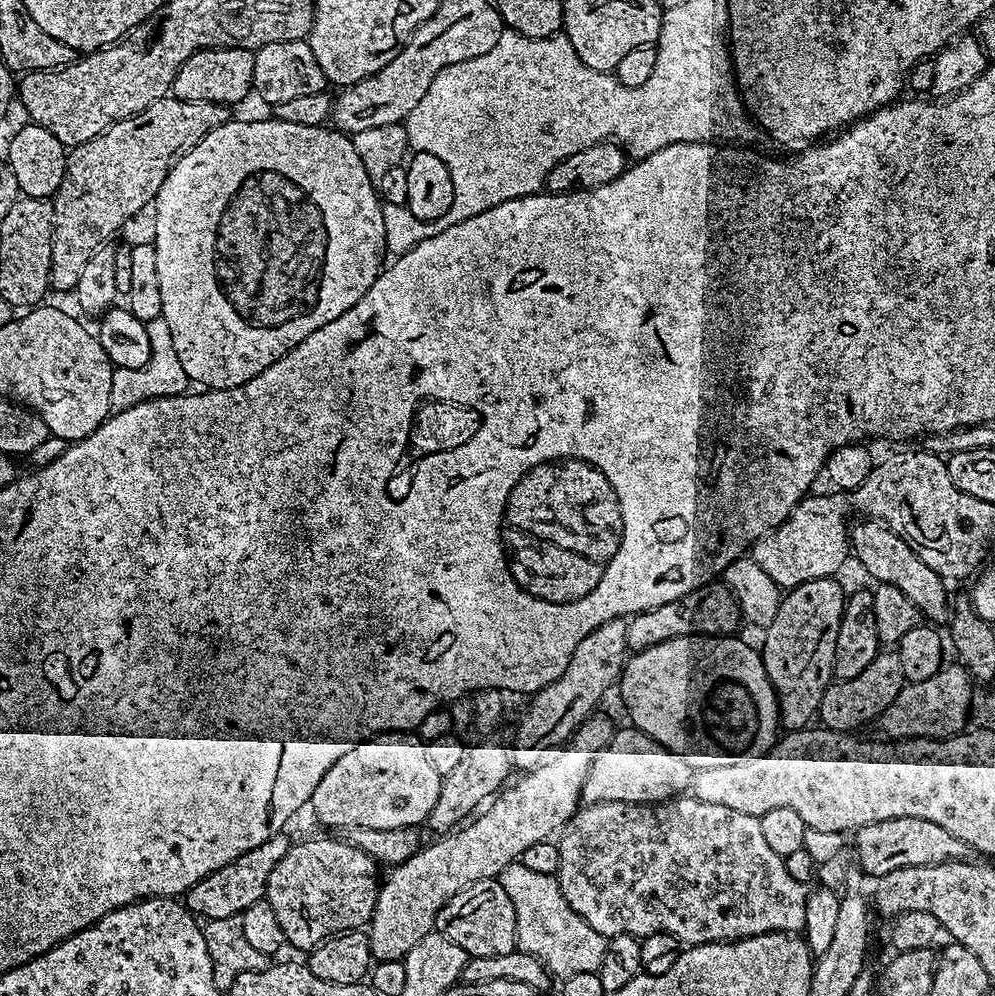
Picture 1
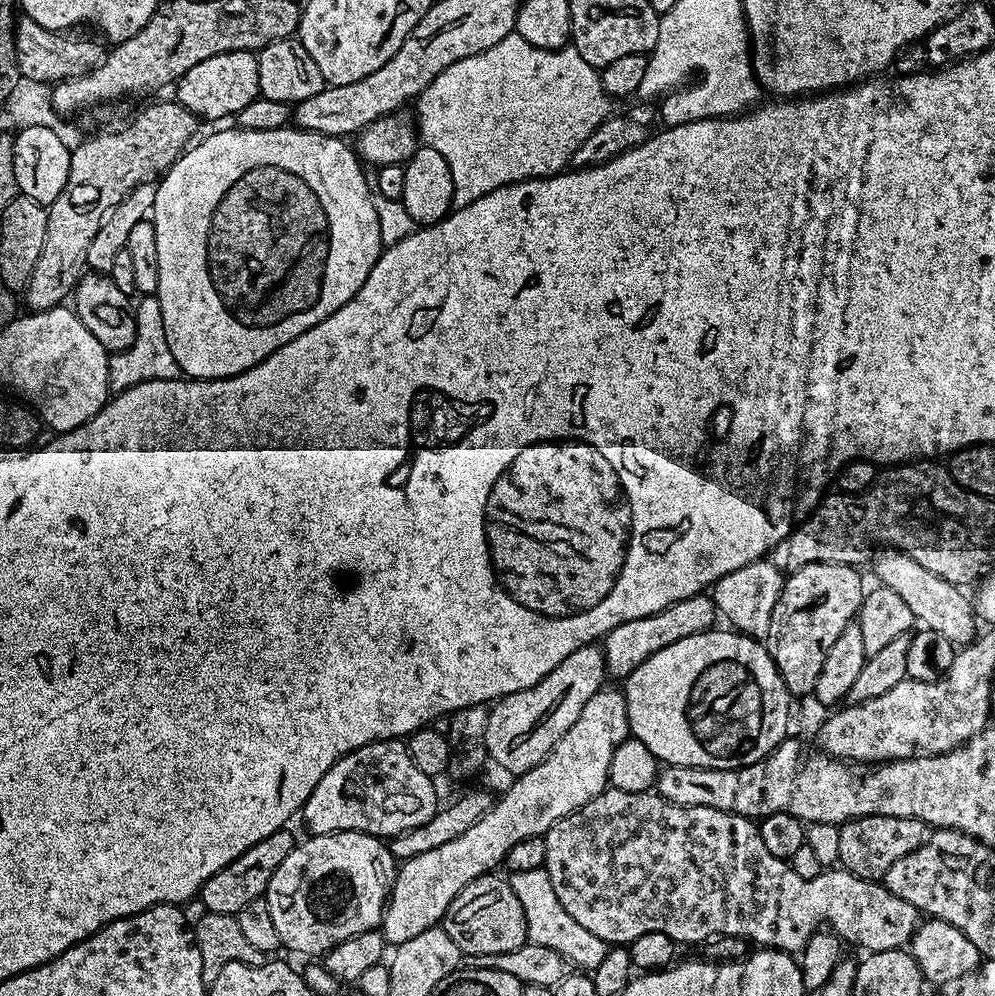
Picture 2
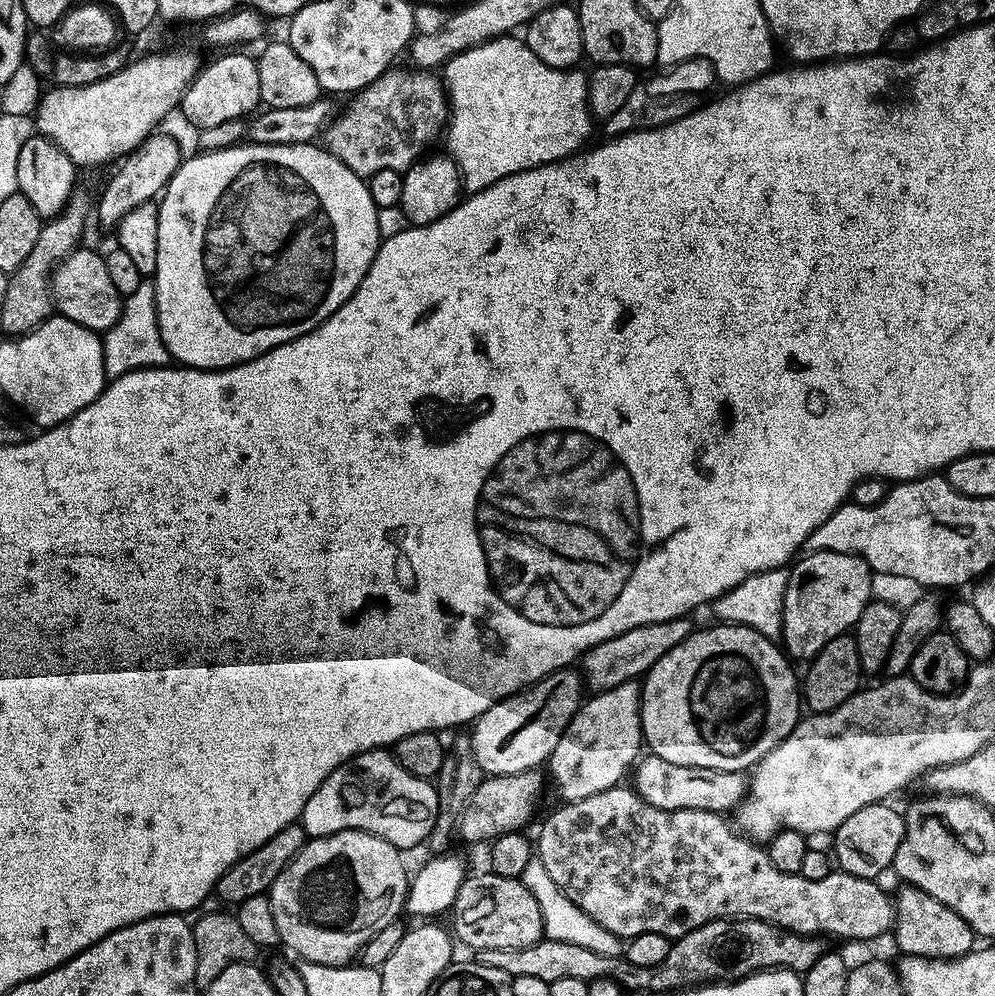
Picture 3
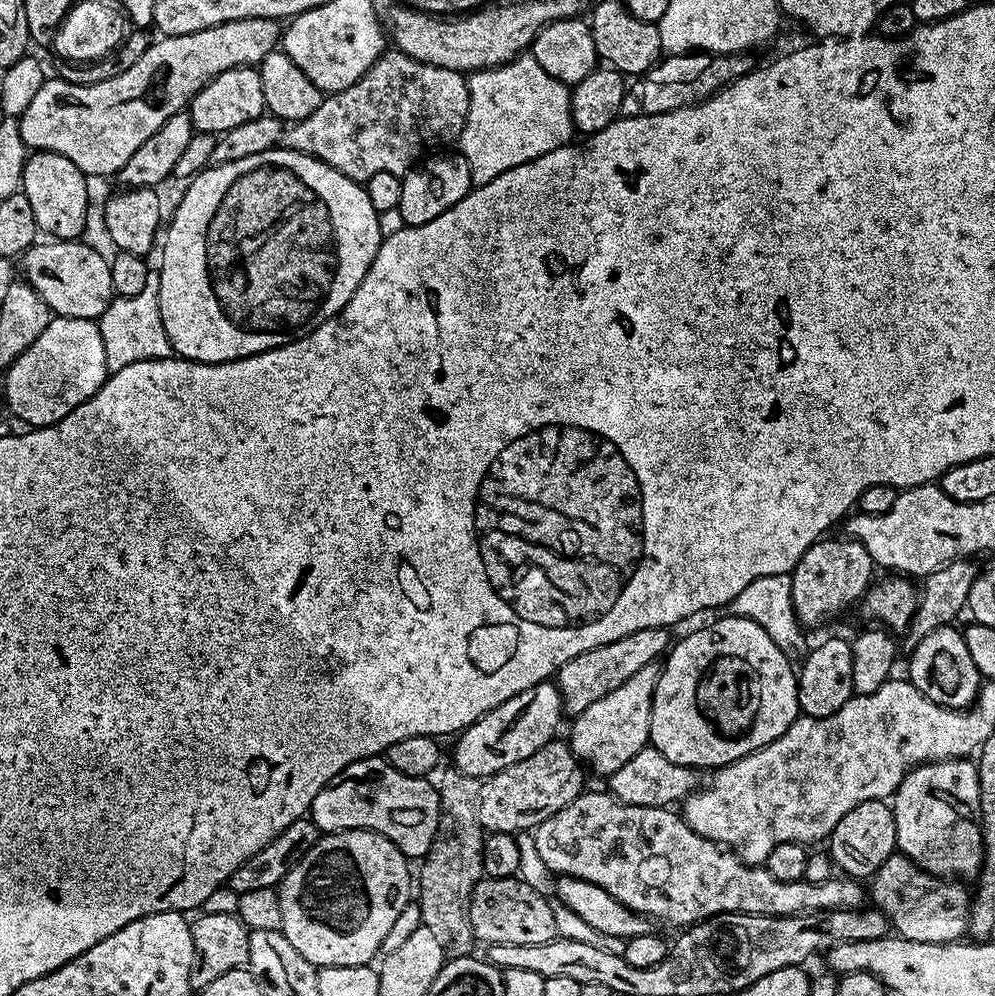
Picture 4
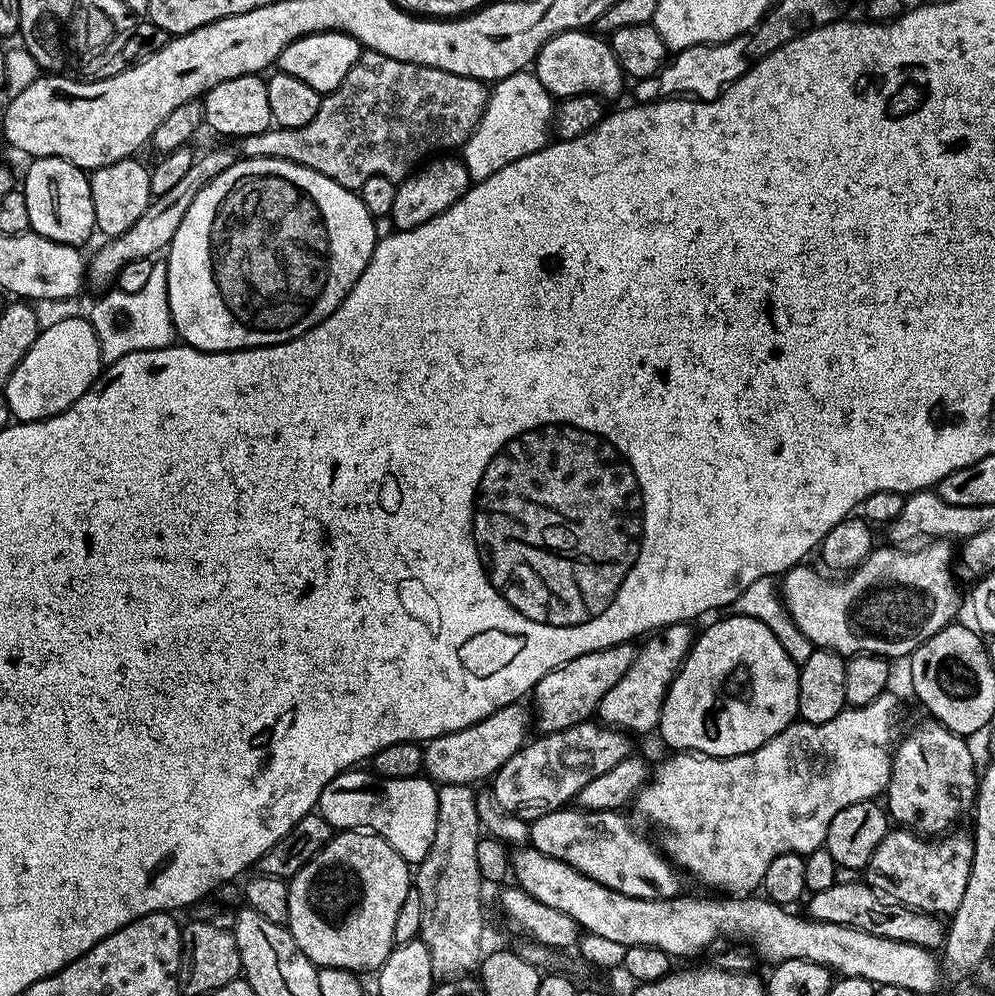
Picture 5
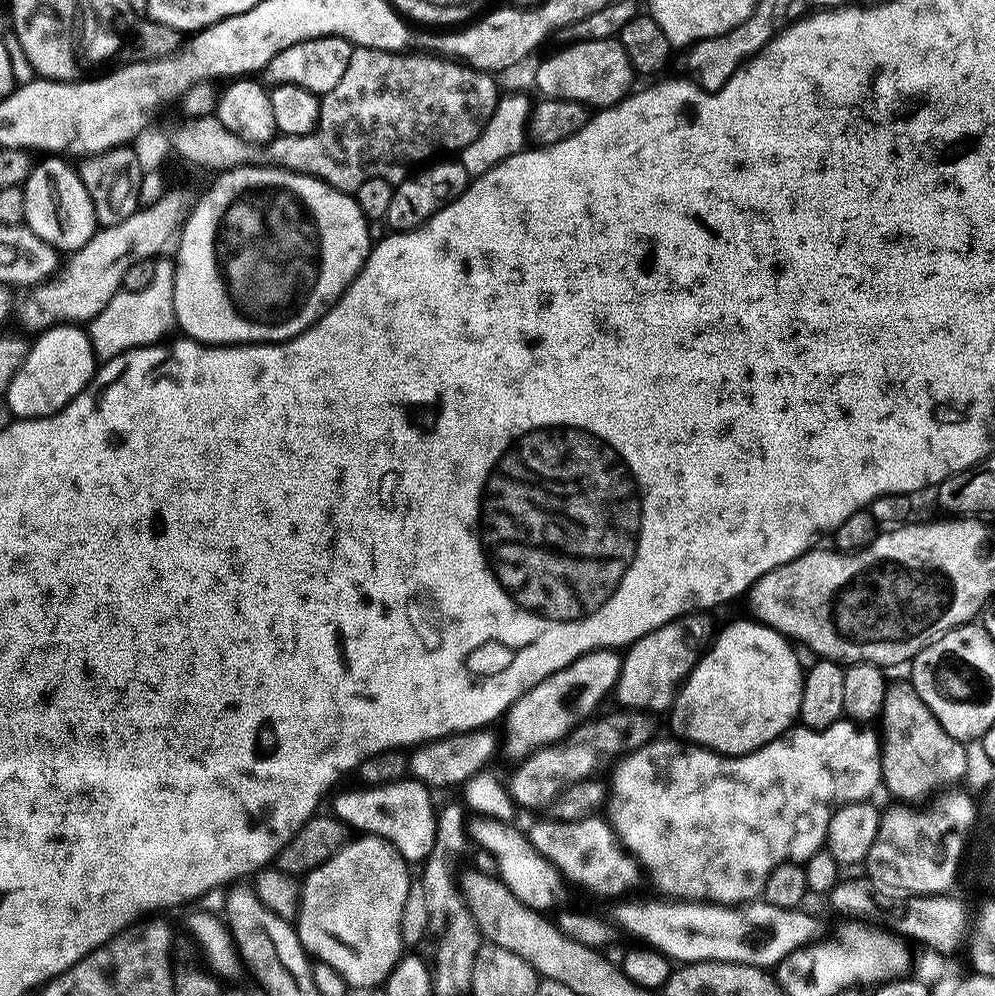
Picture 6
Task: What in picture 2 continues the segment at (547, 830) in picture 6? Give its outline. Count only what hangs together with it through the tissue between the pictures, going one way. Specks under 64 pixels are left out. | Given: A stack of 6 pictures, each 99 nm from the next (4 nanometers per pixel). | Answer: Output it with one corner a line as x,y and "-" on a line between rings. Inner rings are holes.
609,786
602,794
598,794
598,798
594,798
594,802
586,802
586,806
574,810
574,814
566,814
566,818
554,822
554,826
550,826
543,838
546,842
544,869
548,872
550,886
554,886
554,894
558,894
558,902
562,902
562,910
566,910
566,914
570,914
570,918
574,918
578,926
590,930
590,934
598,934
598,938
602,938
609,946
627,946
642,938
642,934
666,934
680,946
700,943
703,945
718,936
739,936
745,942
753,940
756,946
763,946
768,950
799,954
803,952
810,937
821,926
827,926
841,941
848,943
849,940
850,943
864,948
865,953
869,953
905,947
911,941
917,926
922,923
920,911
910,906
910,902
898,898
898,894
890,894
890,890
884,887
883,883
864,880
840,866
836,866
833,872
821,870
814,878
802,878
794,874
789,861
774,858
774,854
766,850
759,827
749,817
735,816
733,812
723,812
710,806
678,806
664,800
652,790
627,792

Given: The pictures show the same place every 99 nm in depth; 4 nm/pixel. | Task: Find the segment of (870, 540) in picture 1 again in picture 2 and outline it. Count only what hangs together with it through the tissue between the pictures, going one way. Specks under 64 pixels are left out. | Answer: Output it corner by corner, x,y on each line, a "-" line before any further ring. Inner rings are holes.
880,550
876,554
872,560
872,572
880,579
877,581
904,599
906,606
910,606
913,621
920,628
929,628
934,630
934,634
942,634
942,638
946,638
953,646
971,644
977,639
978,619
973,601
961,585
946,582
946,578
938,578
938,574
930,574
926,566
918,566
918,562
904,552

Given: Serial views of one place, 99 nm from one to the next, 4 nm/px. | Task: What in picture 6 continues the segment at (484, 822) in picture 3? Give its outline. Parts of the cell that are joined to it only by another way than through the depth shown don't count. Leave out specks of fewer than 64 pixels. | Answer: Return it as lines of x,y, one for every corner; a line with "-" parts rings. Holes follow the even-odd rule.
624,710
613,716
604,716
596,725
584,722
572,729
563,740
547,744
525,757
512,772
510,791
513,801
521,809
536,808
539,804
547,805
557,793
564,791
569,784
589,779
596,766
596,752
600,756
616,758
625,750
640,748
649,744
657,735
657,717
648,710
-
621,712
621,713
620,713
-
584,724
584,725
583,725
-
624,748
624,749
623,749
-
524,807
524,808
523,808

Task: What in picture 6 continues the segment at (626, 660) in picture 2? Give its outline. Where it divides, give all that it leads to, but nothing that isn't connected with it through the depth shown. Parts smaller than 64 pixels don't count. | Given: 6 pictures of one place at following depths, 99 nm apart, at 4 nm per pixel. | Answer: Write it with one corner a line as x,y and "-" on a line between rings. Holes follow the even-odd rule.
616,650
587,652
562,670
538,682
538,686
526,690
511,704
503,717
502,752
504,750
505,754
514,760
512,762
520,762
539,748
563,740
577,727
580,715
584,715
584,718
591,717
588,715
603,702
604,695
607,692
609,695
615,689
620,678
621,659
621,653

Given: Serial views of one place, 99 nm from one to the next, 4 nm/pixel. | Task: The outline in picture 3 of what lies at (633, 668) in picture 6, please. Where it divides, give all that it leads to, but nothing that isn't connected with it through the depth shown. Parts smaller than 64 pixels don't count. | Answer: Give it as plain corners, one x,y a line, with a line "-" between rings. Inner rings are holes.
631,680
614,686
614,690
589,695
581,703
562,738
558,738
558,746
546,762
546,772
561,801
581,800
617,787
641,752
640,684

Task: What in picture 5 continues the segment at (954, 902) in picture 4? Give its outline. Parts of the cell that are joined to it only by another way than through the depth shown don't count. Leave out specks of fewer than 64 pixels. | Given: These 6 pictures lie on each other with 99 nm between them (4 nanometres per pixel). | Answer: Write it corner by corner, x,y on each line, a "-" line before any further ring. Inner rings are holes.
889,830
882,842
878,842
878,850
874,850
870,858
866,869
867,883
905,908
917,912
930,912
941,918
951,917
952,912
958,910
958,905
962,903
962,893
966,891
966,882
970,878
970,866
974,858
971,831
956,831
960,830
949,831
939,838
925,838
911,830

